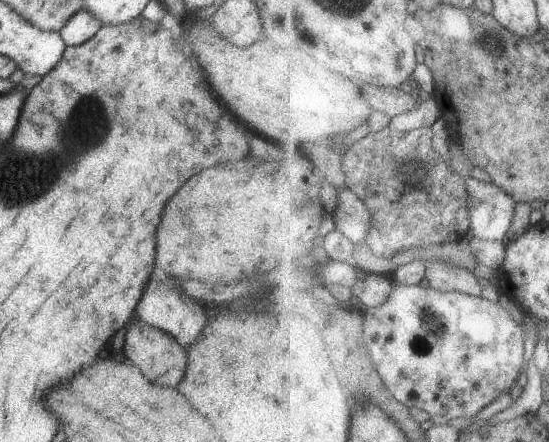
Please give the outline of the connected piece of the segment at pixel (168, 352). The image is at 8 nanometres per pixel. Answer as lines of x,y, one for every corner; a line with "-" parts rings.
138,320
126,330
122,352
126,355
126,359
139,367
139,370
152,383
174,387
178,385
178,381
182,379
186,371
186,351
184,349
185,347
180,345
172,335

